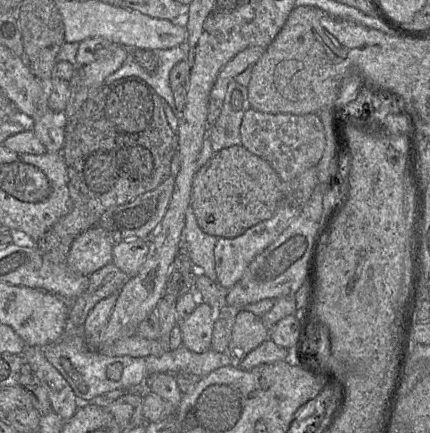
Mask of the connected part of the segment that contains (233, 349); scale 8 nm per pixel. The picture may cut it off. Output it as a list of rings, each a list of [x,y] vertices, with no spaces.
[[[239,309],[236,312],[232,337],[227,350],[232,359],[232,365],[239,365],[248,353],[268,339],[269,328],[261,317],[245,309]]]

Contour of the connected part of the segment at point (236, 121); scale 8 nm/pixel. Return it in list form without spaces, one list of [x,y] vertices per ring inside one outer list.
[[[231,80],[224,95],[224,104],[215,124],[209,127],[207,137],[214,153],[235,145],[241,145],[240,128],[245,113],[252,109],[248,89]]]

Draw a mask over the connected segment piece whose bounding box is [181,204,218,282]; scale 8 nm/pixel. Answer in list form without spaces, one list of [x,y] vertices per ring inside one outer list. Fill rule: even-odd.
[[[190,204],[186,211],[181,243],[186,248],[195,268],[217,282],[214,249],[218,238],[205,233],[199,226]]]

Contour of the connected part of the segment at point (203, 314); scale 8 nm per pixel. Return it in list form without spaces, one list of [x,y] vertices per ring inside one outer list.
[[[201,302],[190,316],[180,324],[182,345],[196,353],[211,349],[216,309]]]

